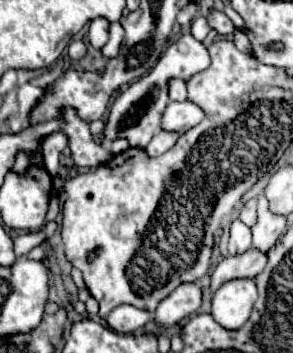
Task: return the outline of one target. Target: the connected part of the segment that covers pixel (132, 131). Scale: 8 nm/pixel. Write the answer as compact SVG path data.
M181 36L177 42L169 44L165 54L159 58L157 66L147 76L129 84L129 88L117 96L117 100L113 102L113 108L107 116L107 122L105 122L103 140L113 142L117 138L125 138L125 140L129 140L131 148L143 150L149 144L149 140L153 138L153 134L161 128L161 116L163 116L165 106L169 104L169 82L173 78L181 78L183 82L187 82L193 74L197 74L205 68L209 68L209 52L193 36Z

